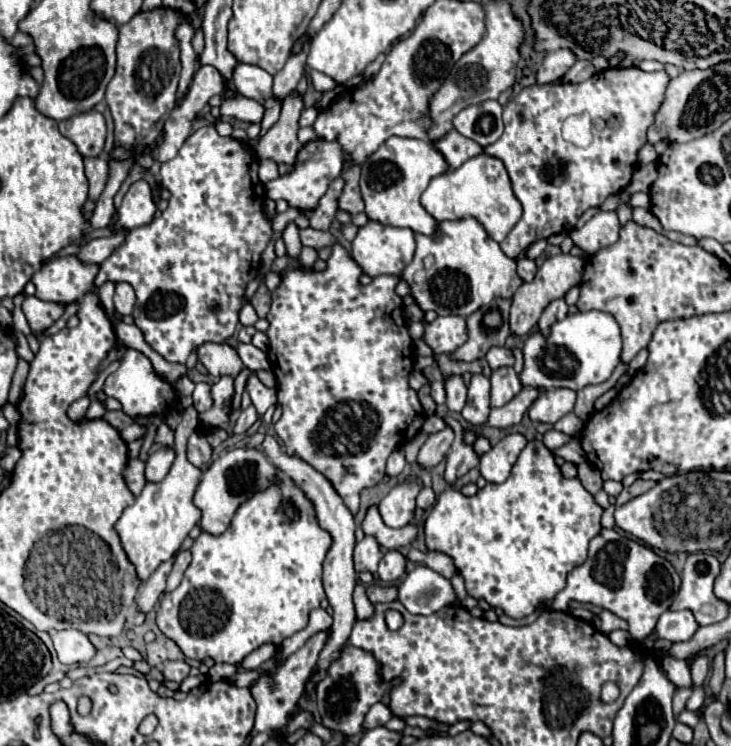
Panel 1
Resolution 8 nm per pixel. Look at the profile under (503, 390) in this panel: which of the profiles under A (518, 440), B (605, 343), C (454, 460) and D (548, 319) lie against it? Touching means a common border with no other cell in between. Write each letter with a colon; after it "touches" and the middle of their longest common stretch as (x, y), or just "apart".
A: apart
B: touches (520, 380)
C: apart
D: apart

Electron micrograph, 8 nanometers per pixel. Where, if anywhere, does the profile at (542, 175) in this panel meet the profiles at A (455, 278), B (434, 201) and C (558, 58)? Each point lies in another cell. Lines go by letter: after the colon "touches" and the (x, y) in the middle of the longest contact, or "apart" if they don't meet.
A: touches (506, 254)
B: touches (512, 190)
C: touches (544, 84)

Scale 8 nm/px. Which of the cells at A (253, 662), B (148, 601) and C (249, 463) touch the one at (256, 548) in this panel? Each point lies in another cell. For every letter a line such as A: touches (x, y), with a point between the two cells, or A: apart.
A: touches (254, 650)
B: touches (159, 601)
C: touches (238, 507)

